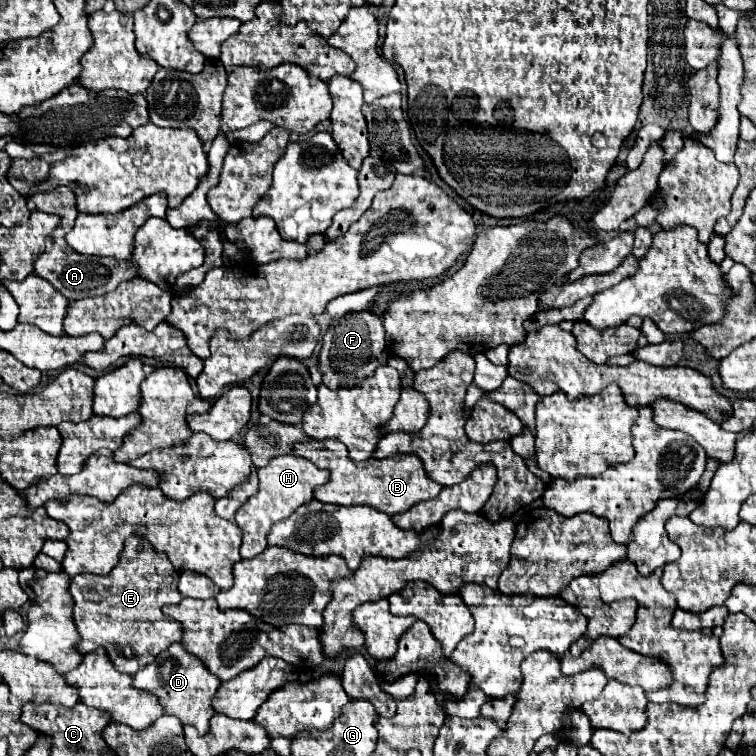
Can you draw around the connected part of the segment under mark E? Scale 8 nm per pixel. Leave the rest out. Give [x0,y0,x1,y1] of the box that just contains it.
[68,538,182,674]

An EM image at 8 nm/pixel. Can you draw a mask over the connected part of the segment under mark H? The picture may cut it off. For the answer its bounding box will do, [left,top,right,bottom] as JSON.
[234,454,328,558]

